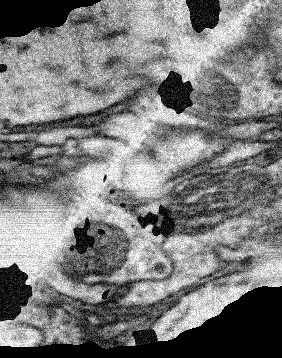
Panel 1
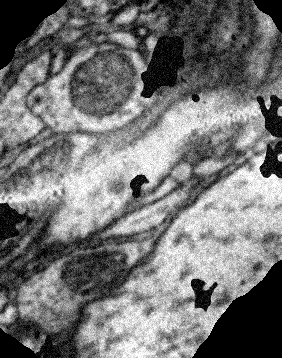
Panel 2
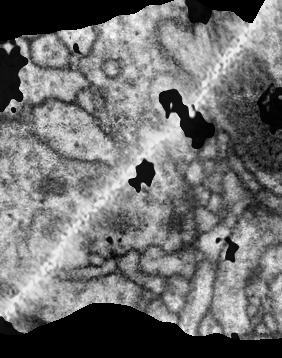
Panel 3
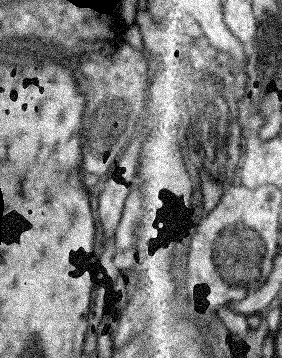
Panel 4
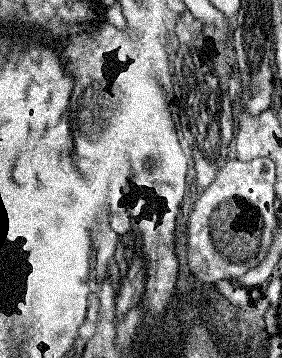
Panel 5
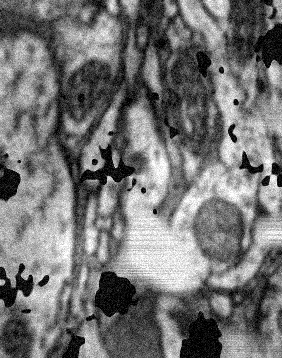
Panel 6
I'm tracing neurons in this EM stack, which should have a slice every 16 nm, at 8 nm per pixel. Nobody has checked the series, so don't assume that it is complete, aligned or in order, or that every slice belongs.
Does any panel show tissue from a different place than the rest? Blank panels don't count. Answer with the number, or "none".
3

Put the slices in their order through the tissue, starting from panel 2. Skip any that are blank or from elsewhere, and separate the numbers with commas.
2, 5, 4, 1, 6

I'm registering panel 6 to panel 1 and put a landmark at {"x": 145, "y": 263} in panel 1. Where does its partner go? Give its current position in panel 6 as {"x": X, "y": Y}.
{"x": 242, "y": 186}

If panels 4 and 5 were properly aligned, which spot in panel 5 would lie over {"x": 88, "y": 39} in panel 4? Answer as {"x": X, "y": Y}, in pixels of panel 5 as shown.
{"x": 71, "y": 23}

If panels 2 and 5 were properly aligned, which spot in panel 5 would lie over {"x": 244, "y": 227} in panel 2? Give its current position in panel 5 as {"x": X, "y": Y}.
{"x": 38, "y": 254}

